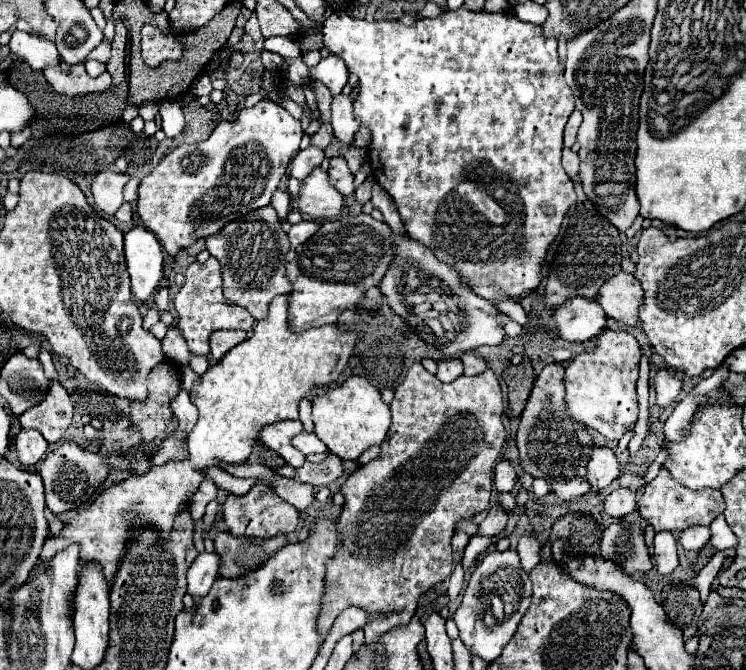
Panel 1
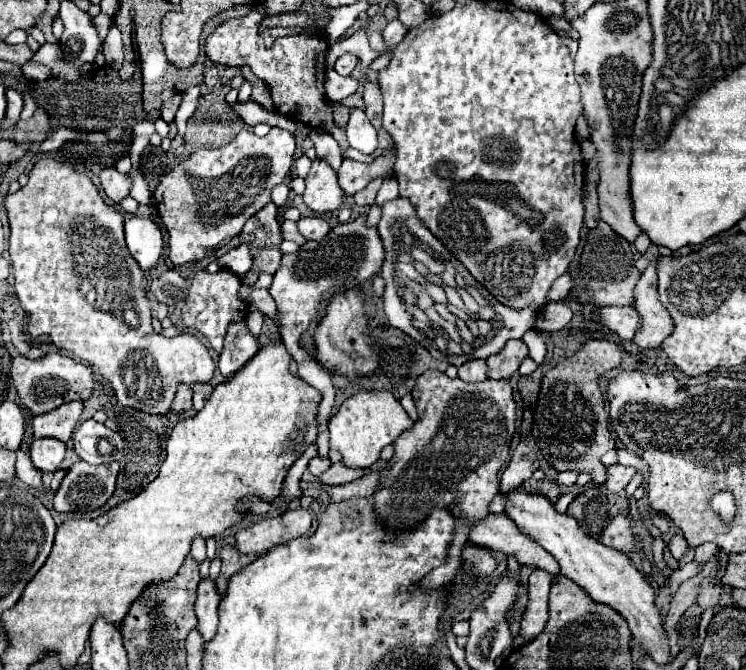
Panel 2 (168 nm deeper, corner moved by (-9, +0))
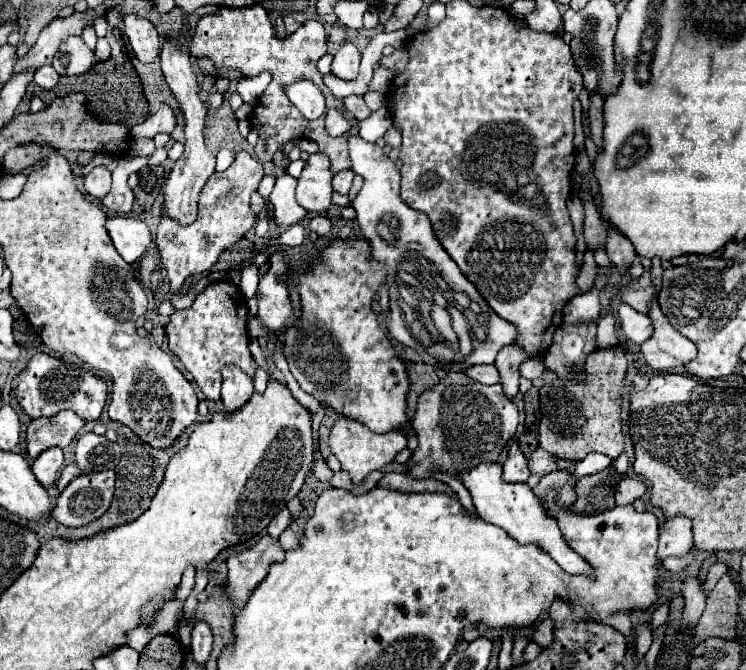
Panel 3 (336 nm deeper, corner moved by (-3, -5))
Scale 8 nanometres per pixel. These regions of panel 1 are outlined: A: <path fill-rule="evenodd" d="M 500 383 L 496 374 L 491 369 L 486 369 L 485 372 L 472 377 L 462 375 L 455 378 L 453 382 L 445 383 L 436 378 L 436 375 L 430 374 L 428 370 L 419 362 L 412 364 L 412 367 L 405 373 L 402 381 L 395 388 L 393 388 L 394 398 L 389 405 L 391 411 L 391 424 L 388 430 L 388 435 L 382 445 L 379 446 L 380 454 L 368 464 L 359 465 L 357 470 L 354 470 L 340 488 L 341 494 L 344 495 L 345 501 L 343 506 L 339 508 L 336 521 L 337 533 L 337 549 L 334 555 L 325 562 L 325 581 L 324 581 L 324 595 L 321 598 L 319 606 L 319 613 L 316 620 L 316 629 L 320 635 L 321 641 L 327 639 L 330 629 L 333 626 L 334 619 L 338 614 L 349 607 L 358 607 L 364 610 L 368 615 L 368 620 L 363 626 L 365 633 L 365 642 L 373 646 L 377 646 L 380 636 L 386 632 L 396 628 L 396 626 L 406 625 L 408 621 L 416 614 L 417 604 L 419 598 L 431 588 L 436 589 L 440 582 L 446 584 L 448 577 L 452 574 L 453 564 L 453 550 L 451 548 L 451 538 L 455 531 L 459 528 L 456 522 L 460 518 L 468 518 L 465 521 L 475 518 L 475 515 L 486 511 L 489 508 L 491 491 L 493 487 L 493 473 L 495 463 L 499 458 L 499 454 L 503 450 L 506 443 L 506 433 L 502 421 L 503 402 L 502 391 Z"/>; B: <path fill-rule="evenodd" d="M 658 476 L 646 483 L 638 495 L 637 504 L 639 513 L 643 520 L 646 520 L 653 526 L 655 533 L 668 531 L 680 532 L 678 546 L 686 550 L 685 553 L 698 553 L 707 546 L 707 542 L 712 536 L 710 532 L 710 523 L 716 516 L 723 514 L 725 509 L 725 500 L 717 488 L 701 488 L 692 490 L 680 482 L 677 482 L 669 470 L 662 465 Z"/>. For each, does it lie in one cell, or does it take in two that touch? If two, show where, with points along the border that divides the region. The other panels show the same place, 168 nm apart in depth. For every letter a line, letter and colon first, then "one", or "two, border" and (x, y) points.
A: one
B: two, border (709, 527), (706, 525), (691, 525), (680, 532)

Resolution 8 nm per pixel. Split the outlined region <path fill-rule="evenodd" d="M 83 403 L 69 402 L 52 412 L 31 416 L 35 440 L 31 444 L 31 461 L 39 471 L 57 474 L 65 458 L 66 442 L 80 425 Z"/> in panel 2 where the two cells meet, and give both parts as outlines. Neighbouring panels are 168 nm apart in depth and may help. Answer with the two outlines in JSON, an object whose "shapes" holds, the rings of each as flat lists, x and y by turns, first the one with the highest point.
{"shapes":[[[74,401,58,406,52,412,31,416,35,439,54,438,68,442,80,425,83,408,82,402]],[[54,438,35,439,28,456,39,471,57,474,65,458,66,443]]]}

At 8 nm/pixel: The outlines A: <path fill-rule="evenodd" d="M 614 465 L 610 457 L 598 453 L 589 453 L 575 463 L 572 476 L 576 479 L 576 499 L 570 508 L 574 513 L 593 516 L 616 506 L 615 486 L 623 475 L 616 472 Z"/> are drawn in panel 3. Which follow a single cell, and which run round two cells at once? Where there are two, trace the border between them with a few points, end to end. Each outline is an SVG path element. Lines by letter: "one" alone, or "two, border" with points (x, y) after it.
A: two, border (613, 465), (609, 465), (599, 472), (587, 474), (576, 480)

